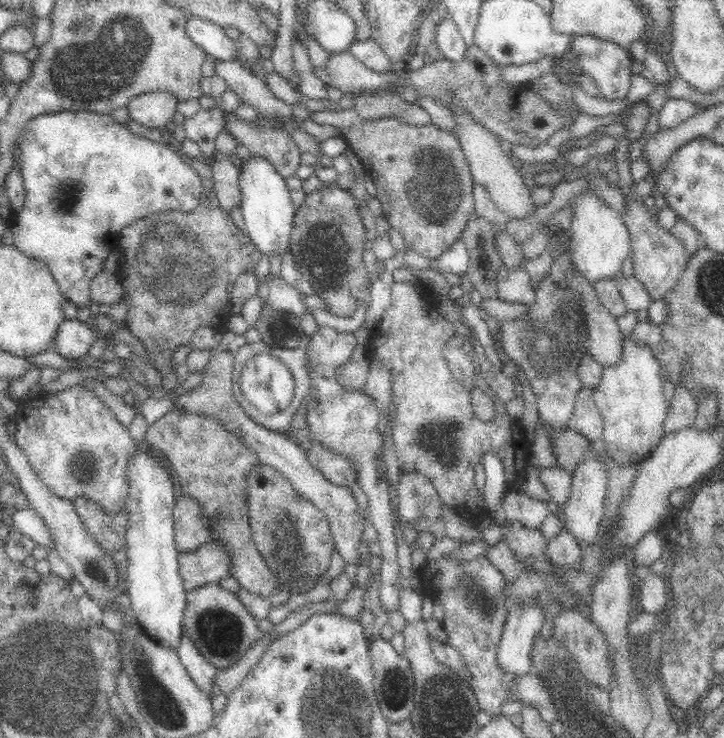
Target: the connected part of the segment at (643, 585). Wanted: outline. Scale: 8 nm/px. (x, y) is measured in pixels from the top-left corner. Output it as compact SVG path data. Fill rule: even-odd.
M637 564L636 576L639 578L639 589L642 608L646 613L658 614L670 608L669 593L666 592L668 583L663 578L652 573L648 566Z

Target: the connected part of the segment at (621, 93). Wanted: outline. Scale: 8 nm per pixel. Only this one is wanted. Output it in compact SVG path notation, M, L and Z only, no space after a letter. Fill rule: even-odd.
M576 35L569 48L578 54L581 72L590 75L606 100L624 100L630 92L630 59L613 42Z

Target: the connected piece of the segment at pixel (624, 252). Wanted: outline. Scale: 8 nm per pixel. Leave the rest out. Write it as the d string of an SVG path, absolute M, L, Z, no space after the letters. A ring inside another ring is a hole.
M590 190L582 192L572 206L575 209L572 210L572 224L567 235L573 266L592 284L606 278L614 279L621 273L624 260L631 255L631 239L622 214L608 207Z

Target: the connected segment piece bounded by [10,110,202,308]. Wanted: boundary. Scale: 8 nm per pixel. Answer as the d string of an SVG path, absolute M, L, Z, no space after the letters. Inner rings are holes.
M64 110L50 114L42 114L29 120L23 128L18 140L21 148L20 171L25 188L25 200L22 211L16 213L10 222L10 229L14 235L14 247L24 255L42 262L54 278L63 299L68 299L78 308L90 306L90 286L92 280L103 270L104 262L112 251L119 250L119 234L130 226L132 222L139 221L146 216L165 212L190 213L200 204L202 181L196 169L188 163L183 155L170 150L167 145L154 142L152 139L136 136L125 123L116 121L111 115L98 114L88 111Z

